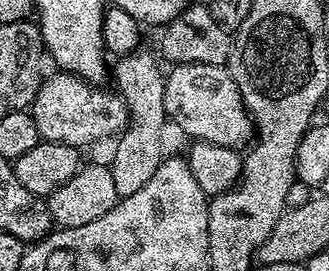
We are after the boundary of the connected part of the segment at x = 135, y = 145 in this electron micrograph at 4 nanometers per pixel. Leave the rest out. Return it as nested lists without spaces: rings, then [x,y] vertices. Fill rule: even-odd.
[[[139,49],[121,56],[115,63],[117,65],[115,71],[113,68],[112,79],[115,79],[117,92],[126,103],[128,120],[125,131],[117,136],[115,143],[118,144],[114,147],[114,156],[108,160],[108,166],[116,193],[121,197],[144,189],[144,185],[156,177],[156,169],[160,169],[164,158],[162,137],[168,116],[163,103],[165,74],[163,68],[158,67],[155,57],[146,49]]]

